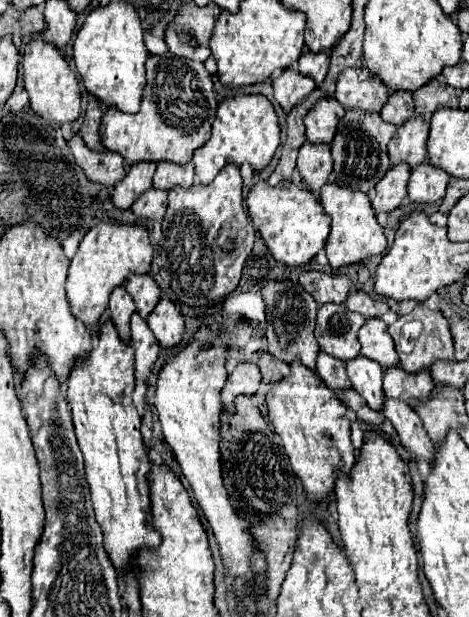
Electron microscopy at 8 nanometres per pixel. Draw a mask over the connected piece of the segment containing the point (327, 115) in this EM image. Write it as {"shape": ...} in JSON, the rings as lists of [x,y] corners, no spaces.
{"shape":[[[322,97],[304,117],[306,123],[306,137],[314,143],[330,143],[338,121],[344,117],[344,107],[334,97]]]}

